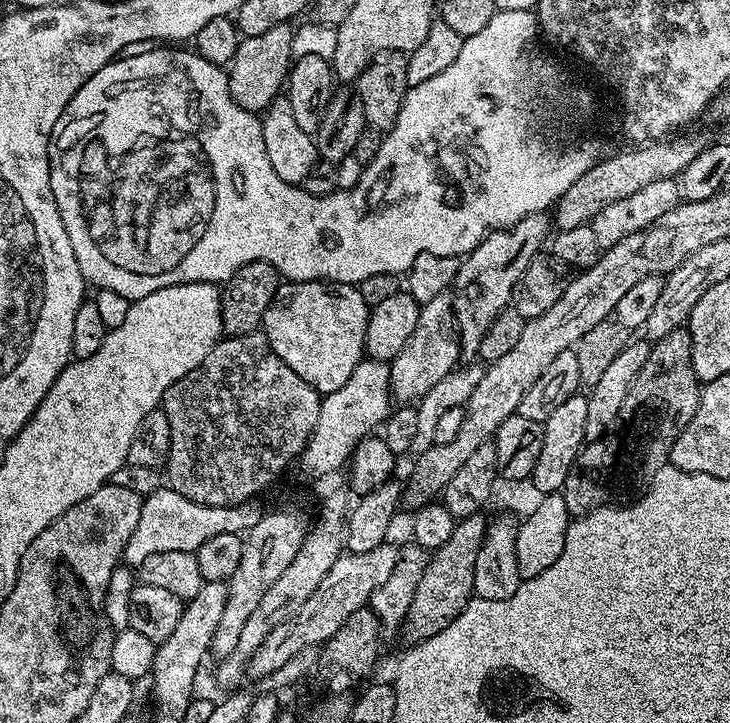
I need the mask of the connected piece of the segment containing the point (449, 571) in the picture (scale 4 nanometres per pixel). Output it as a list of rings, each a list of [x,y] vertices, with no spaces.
[[[476,513],[457,521],[449,541],[431,553],[402,625],[406,643],[420,643],[444,630],[473,597],[474,563],[477,561],[482,538],[487,532],[487,519],[482,517],[481,513]]]

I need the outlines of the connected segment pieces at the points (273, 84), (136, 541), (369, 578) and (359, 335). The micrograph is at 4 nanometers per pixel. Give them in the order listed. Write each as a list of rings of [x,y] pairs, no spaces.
[[[285,22],[274,26],[274,30],[266,30],[266,34],[245,36],[241,39],[238,50],[234,50],[232,63],[227,65],[228,85],[230,94],[242,110],[263,114],[268,111],[273,100],[281,95],[285,87],[293,63],[292,34],[294,28]]]
[[[162,486],[157,492],[151,492],[144,497],[142,515],[138,517],[138,526],[134,526],[134,534],[130,534],[130,542],[126,542],[123,563],[128,566],[139,566],[150,554],[158,554],[162,550],[178,550],[182,552],[196,553],[198,546],[214,534],[246,534],[260,521],[261,509],[255,508],[255,503],[231,504],[230,506],[206,506],[202,502],[190,502],[182,494],[178,494],[172,488]]]
[[[392,542],[374,546],[374,550],[369,552],[341,554],[334,566],[330,566],[326,578],[322,578],[318,590],[314,590],[314,594],[306,598],[304,605],[289,620],[270,630],[262,646],[258,646],[256,653],[249,658],[247,675],[259,678],[274,674],[274,670],[286,666],[286,662],[290,662],[290,658],[294,658],[294,654],[298,654],[303,648],[323,645],[324,641],[338,634],[346,618],[350,618],[354,610],[365,607],[371,601],[374,590],[382,586],[386,578],[390,578],[394,562],[398,562],[398,548]]]
[[[297,280],[281,283],[264,315],[262,331],[274,354],[278,354],[278,358],[298,374],[298,378],[310,382],[317,392],[327,394],[342,387],[346,378],[350,378],[365,359],[369,315],[370,305],[362,298],[359,287],[323,280]]]

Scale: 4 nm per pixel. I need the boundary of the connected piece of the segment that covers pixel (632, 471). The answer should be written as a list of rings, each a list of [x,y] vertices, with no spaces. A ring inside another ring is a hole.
[[[675,328],[673,332],[666,334],[666,338],[655,341],[648,349],[646,366],[642,366],[638,378],[634,378],[630,394],[626,394],[626,402],[622,402],[622,410],[612,429],[603,440],[585,443],[573,462],[562,489],[569,517],[586,516],[596,508],[624,506],[647,492],[654,474],[658,474],[658,470],[662,470],[669,463],[678,434],[682,434],[690,418],[694,418],[698,410],[701,387],[701,381],[697,380],[694,372],[692,339],[688,331]]]

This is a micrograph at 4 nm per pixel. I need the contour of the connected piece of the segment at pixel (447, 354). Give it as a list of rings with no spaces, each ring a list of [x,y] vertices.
[[[448,292],[438,294],[438,298],[430,298],[430,302],[420,305],[418,326],[414,326],[414,334],[402,346],[402,350],[390,362],[392,374],[392,396],[400,402],[416,402],[426,395],[446,374],[457,367],[456,358],[461,357],[460,330],[456,327],[457,314],[452,305],[453,297]]]

